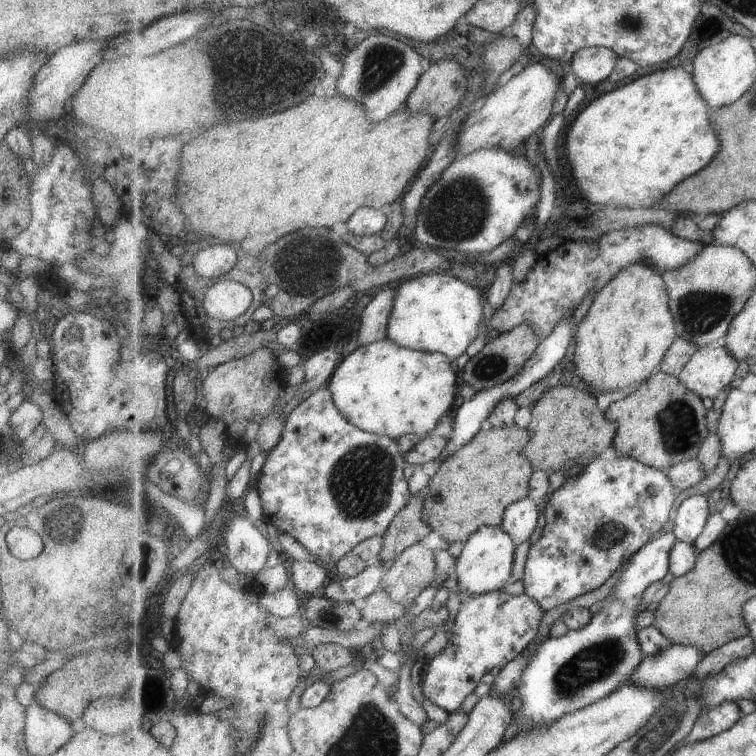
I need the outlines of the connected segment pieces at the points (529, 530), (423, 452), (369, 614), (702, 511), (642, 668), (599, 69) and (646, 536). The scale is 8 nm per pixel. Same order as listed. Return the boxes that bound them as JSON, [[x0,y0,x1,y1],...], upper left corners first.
[[500,496,541,547],[405,413,454,467],[361,589,407,625],[674,495,711,543],[622,645,704,691],[570,47,619,84],[523,455,678,611]]

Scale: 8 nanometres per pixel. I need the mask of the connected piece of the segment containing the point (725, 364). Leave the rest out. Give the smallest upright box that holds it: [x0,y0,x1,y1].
[678,342,739,399]

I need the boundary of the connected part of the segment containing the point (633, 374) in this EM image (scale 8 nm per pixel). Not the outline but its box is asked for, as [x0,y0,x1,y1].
[573,264,678,392]

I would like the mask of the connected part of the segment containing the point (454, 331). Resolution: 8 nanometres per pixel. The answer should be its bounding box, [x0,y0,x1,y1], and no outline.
[388,273,485,358]

